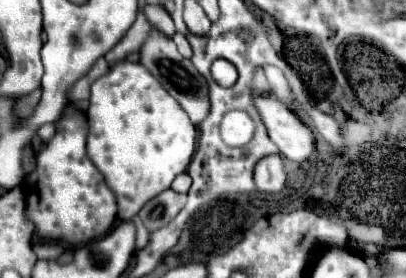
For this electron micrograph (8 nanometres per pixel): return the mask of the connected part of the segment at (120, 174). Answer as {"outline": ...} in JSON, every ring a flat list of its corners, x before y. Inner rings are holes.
{"outline":[[129,60,113,64,105,76,93,82,87,124,87,156,105,176,107,186,113,190,117,198,117,216,121,220,131,220,149,198,155,198,167,190,173,178,187,170,197,140,197,128,193,128,193,122,185,110,181,110,179,102,167,94,167,90,157,82,157,78,153,78,153,74,149,74,149,70,145,70,145,66]]}

